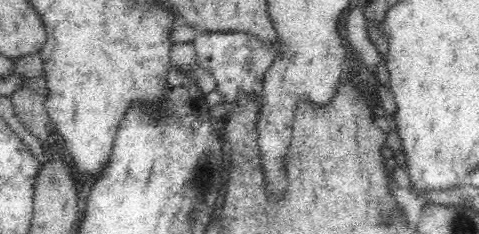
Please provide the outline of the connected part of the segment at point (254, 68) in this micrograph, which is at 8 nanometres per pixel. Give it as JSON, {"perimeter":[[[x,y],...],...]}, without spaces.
{"perimeter":[[[243,32],[234,33],[195,33],[190,36],[196,48],[201,66],[210,72],[215,78],[215,91],[223,98],[223,102],[236,102],[238,94],[243,91],[245,94],[253,92],[261,83],[264,72],[271,66],[273,59],[282,48],[280,41],[275,41],[270,48],[265,47],[263,41],[255,36]]]}

